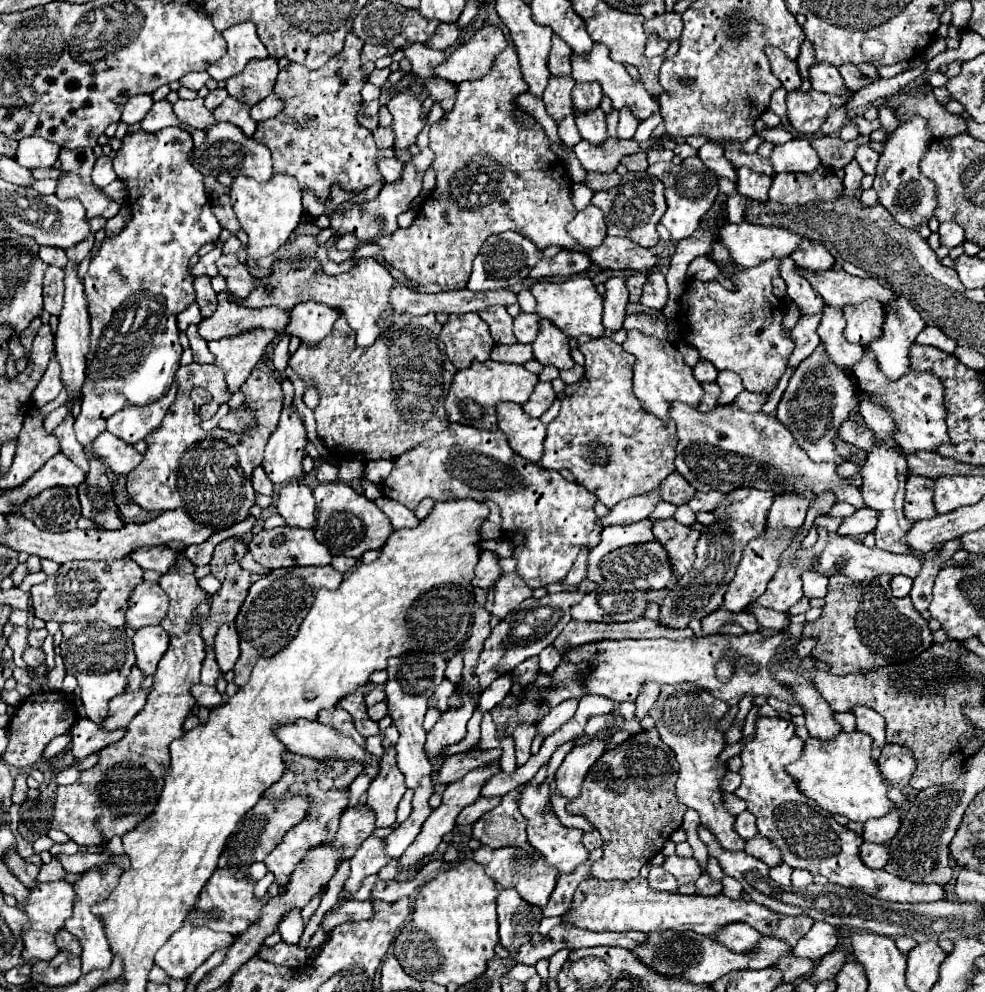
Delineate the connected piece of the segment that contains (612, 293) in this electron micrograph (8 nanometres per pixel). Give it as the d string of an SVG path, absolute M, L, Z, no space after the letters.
M608 278L606 282L606 298L604 298L604 328L620 330L628 306L628 290L624 286L624 278Z

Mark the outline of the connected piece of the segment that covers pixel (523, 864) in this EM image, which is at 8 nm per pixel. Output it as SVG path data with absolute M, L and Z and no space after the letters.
M530 844L524 848L488 848L488 846L480 846L478 850L472 852L474 862L484 867L486 874L494 878L502 888L516 888L516 892L528 902L543 908L548 904L548 898L556 886L556 878L558 878L558 870L552 866L546 866L542 854L538 850L534 850Z

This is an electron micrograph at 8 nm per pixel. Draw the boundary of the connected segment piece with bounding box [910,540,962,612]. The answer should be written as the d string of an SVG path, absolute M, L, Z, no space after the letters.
M948 540L938 552L934 552L934 556L924 560L924 566L918 574L918 578L914 580L914 586L910 590L910 598L914 602L914 608L918 612L924 612L930 602L932 602L932 586L934 586L934 578L938 574L938 570L944 566L944 562L948 562L956 550L960 550L960 540Z

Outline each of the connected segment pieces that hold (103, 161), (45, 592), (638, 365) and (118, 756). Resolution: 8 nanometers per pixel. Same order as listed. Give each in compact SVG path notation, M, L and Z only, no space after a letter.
M100 156L94 164L94 170L92 170L92 182L98 188L104 188L114 180L116 180L116 172L112 168L112 160L108 156Z
M120 558L120 560L108 560L110 562L110 572L108 568L104 566L104 562L94 562L92 566L92 574L88 574L86 582L80 582L76 584L76 578L74 578L74 584L72 582L64 582L64 578L58 578L58 576L48 576L48 580L44 584L38 584L38 586L32 586L30 590L30 600L32 600L32 612L36 618L48 622L48 620L56 620L56 622L106 622L108 626L114 626L114 628L124 628L126 626L126 610L128 610L128 596L130 592L142 582L142 572L140 566L136 562L132 562L130 558Z
M628 330L628 338L622 346L628 354L632 354L636 358L636 362L634 362L634 394L648 412L652 412L654 416L658 416L662 420L668 420L670 418L668 402L684 402L684 404L698 408L698 402L700 402L704 390L702 390L700 382L696 382L692 368L684 364L684 358L676 346L672 346L664 340L646 336L638 330Z
M184 554L176 558L176 566L168 570L168 574L160 576L158 584L170 598L168 616L160 622L170 636L170 646L154 674L148 702L128 724L126 736L98 752L98 764L84 770L80 782L58 788L52 828L68 834L78 846L94 848L100 846L102 838L110 840L114 834L122 836L156 808L164 786L164 770L168 770L170 764L168 746L172 740L182 738L182 724L192 714L192 706L196 706L190 688L200 682L200 664L206 654L200 640L200 626L186 632L186 624L196 616L208 614L208 594L198 588L194 566L190 566Z

